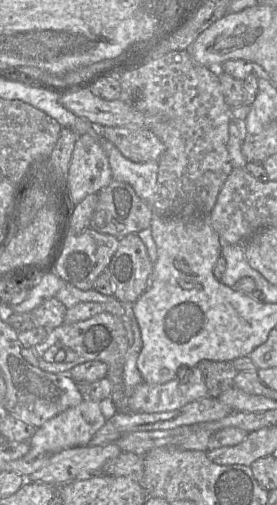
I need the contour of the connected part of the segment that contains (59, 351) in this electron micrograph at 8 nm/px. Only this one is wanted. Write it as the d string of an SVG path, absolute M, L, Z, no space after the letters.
M103 312L90 319L62 324L51 330L46 339L37 344L33 350L41 370L53 374L68 374L75 366L88 361L101 361L108 367L106 377L112 384L110 398L118 413L128 411L127 397L123 383L125 355L129 348L127 334L123 323L117 316Z

